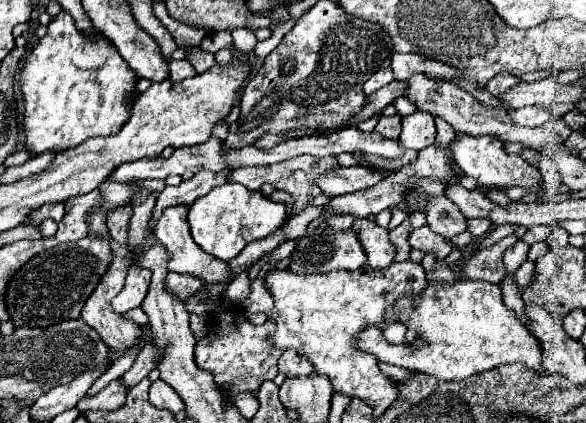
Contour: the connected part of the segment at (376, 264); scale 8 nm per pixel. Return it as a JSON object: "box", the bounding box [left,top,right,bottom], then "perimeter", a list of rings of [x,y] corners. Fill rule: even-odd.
{"box":[353,219,395,269],"perimeter":[[[355,219],[353,223],[353,231],[359,235],[359,241],[367,253],[367,261],[373,269],[385,269],[393,263],[393,255],[395,255],[395,247],[389,243],[389,229],[379,227],[375,221],[371,219]]]}

